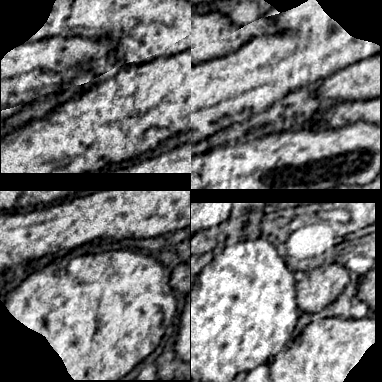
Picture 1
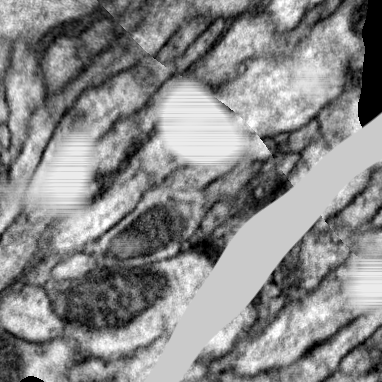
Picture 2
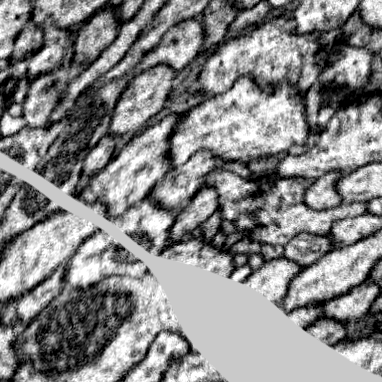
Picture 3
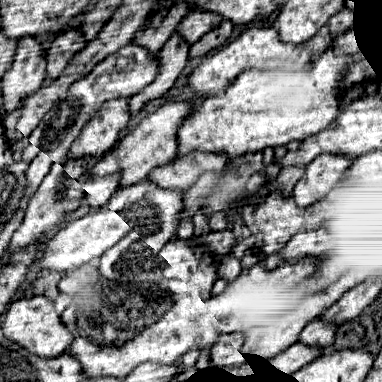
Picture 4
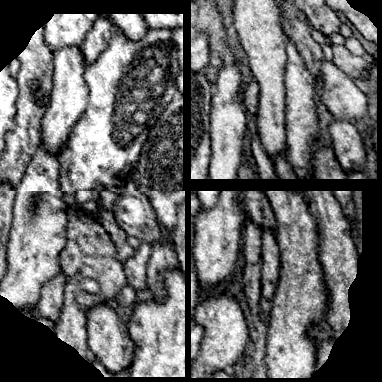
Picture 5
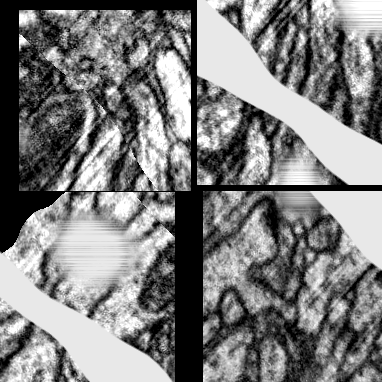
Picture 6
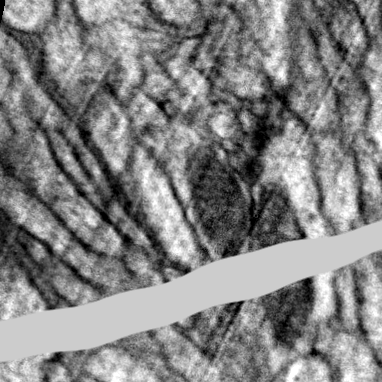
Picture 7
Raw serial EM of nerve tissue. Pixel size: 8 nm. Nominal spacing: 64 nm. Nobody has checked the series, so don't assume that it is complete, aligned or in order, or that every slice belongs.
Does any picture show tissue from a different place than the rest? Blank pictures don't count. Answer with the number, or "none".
1

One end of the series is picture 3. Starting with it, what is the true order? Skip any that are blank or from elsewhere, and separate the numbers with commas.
3, 4, 2, 5, 7, 6

